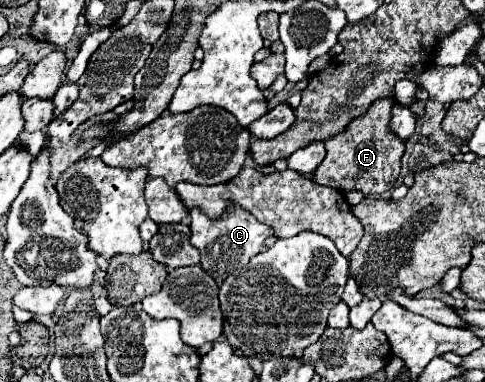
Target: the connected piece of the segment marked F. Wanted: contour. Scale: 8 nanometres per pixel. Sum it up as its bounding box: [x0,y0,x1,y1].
[312,101,404,195]

